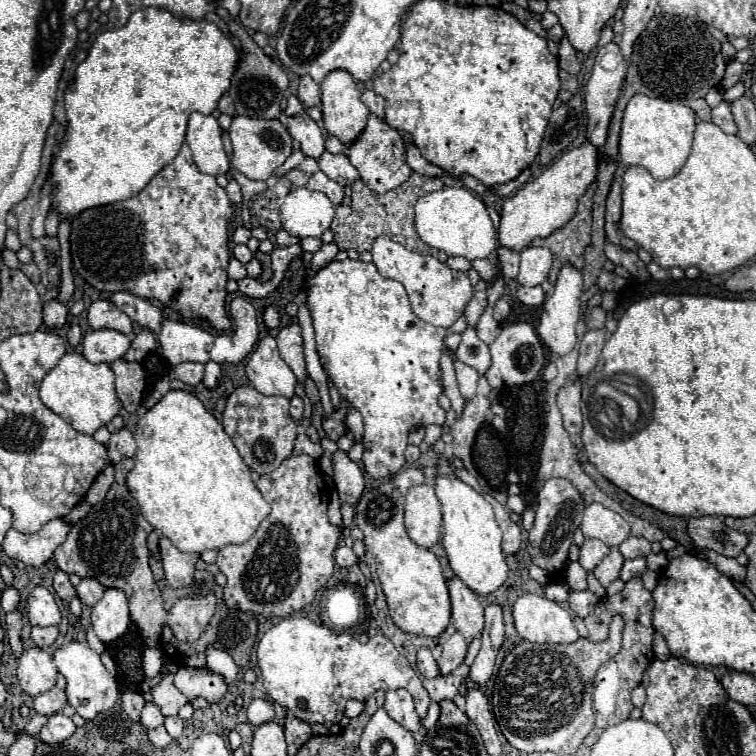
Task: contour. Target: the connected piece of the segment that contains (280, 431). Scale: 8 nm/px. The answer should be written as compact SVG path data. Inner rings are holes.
M251 385L235 389L227 399L227 407L223 411L223 429L239 449L243 461L259 475L275 471L287 457L291 457L297 435L297 423L289 415L289 399L261 395Z

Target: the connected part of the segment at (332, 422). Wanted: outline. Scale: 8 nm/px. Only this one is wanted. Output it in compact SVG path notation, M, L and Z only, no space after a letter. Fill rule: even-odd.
M341 401L339 411L335 411L329 419L323 421L323 429L325 429L327 437L333 439L333 441L337 441L347 431L347 425L345 425L345 411L347 411L347 407L349 407L349 403Z

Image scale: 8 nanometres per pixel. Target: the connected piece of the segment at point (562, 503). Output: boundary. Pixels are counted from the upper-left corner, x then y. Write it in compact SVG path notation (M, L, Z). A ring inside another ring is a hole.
M553 477L547 479L543 489L539 491L539 503L537 503L537 511L535 511L535 525L529 531L529 555L531 561L535 565L539 565L545 571L559 571L563 567L563 563L567 561L567 551L573 543L573 533L579 529L581 525L581 517L583 517L583 497L579 495L579 491L573 487L571 481L561 479L561 477Z

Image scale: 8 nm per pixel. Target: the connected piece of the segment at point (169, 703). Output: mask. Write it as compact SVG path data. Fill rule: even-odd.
M163 659L163 669L161 669L161 681L153 689L151 697L161 707L163 715L177 715L177 711L187 703L187 697L173 685L173 673L167 671L165 659Z

